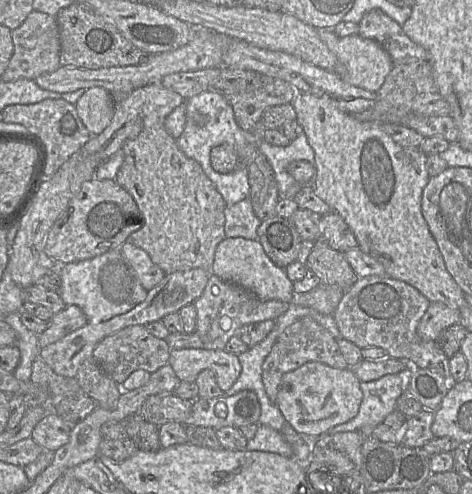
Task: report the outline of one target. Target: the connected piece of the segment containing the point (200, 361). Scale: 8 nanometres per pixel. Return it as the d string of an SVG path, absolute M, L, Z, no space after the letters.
M171 349L168 364L171 365L179 380L184 382L194 382L202 370L212 370L223 392L232 387L242 369L238 356L225 349Z

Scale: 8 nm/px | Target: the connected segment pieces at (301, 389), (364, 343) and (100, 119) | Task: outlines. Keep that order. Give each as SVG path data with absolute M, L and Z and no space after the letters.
M308 362L282 376L276 404L299 434L315 439L358 414L363 398L360 383L351 367L337 369L320 362Z
M388 276L361 277L345 292L333 316L339 336L359 347L361 350L379 347L387 351L391 358L404 360L413 368L429 369L442 375L448 383L448 390L456 383L449 369L449 358L435 341L424 341L417 334L418 324L427 311L430 301L413 286Z
M102 87L87 89L75 104L77 113L92 136L101 134L115 112L113 95Z

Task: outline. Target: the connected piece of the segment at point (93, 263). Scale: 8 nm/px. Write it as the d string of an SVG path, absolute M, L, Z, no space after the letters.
M119 249L110 250L92 259L58 266L61 285L58 294L68 305L77 305L90 323L107 321L124 314L142 302L147 291L139 282L132 266Z

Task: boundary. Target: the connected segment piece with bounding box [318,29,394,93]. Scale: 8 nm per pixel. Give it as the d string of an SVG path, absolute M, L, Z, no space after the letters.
M318 29L318 34L322 42L337 58L336 74L350 85L377 93L394 66L387 51L376 41L362 38L359 35L339 37L332 29Z

